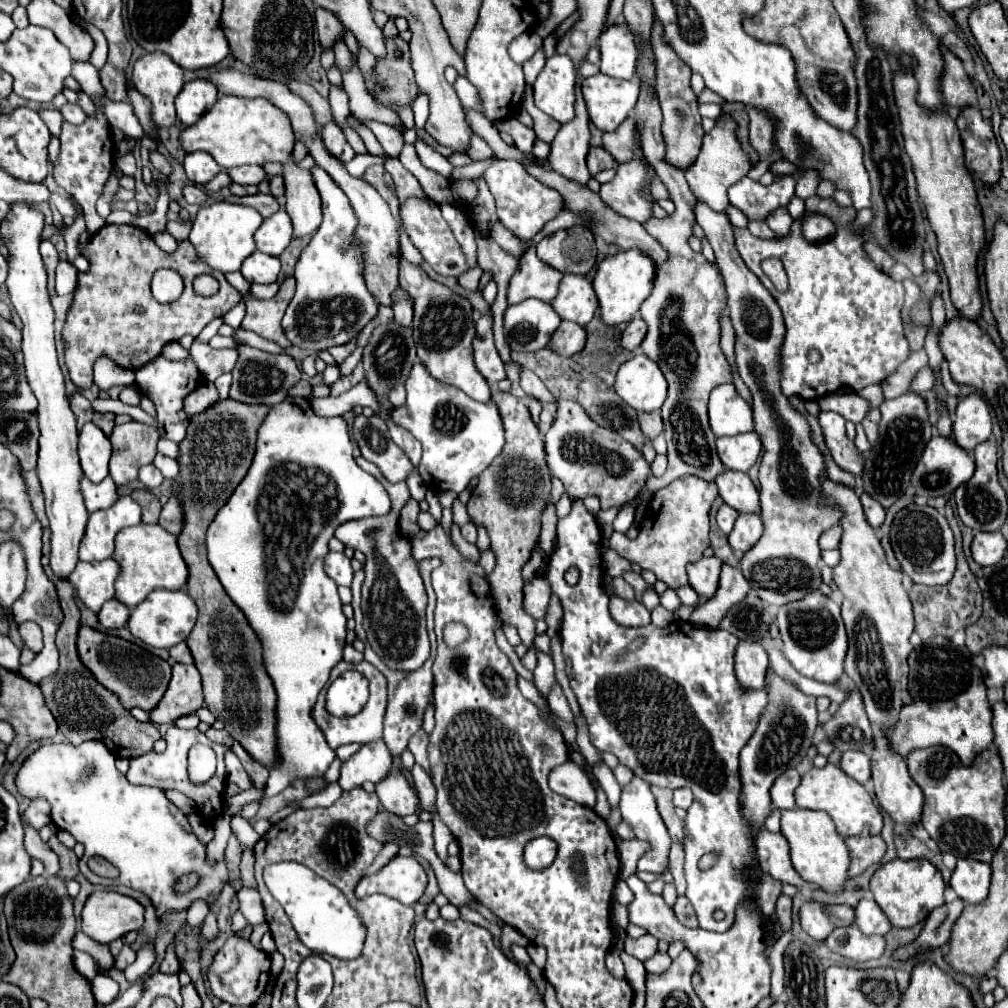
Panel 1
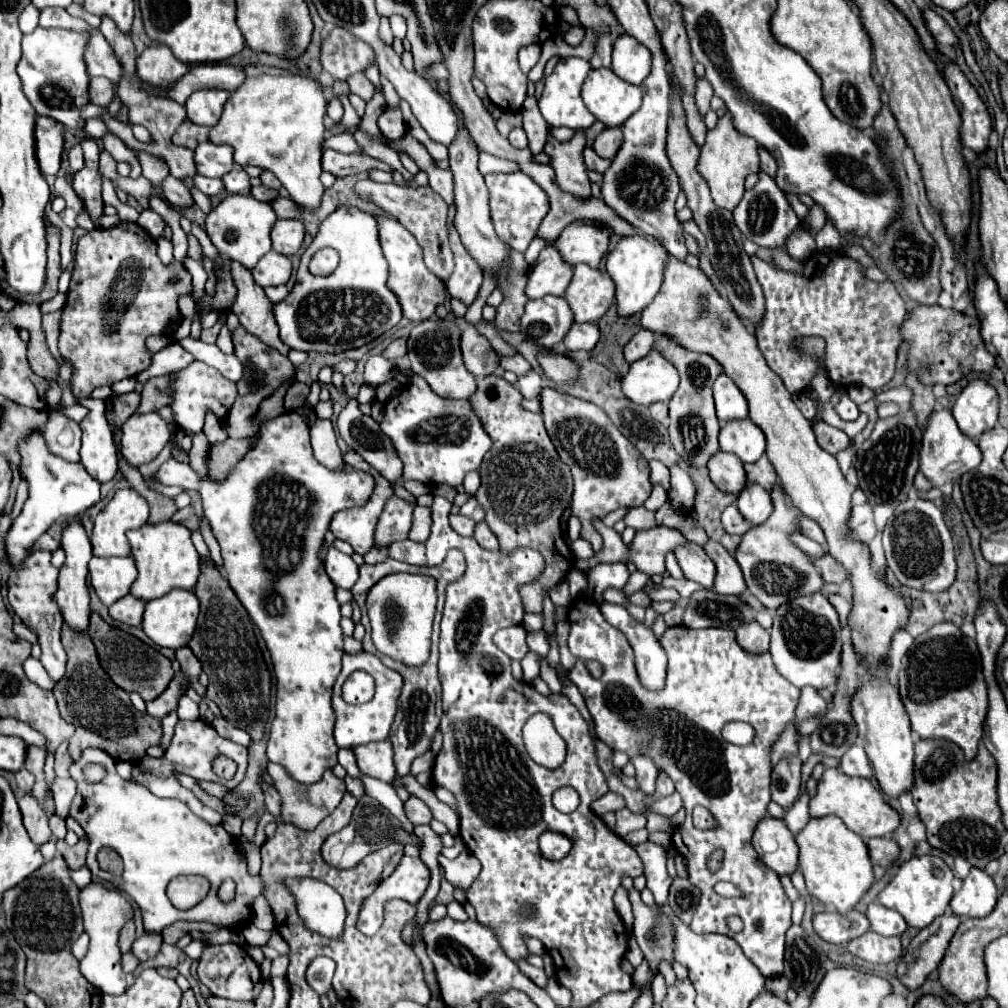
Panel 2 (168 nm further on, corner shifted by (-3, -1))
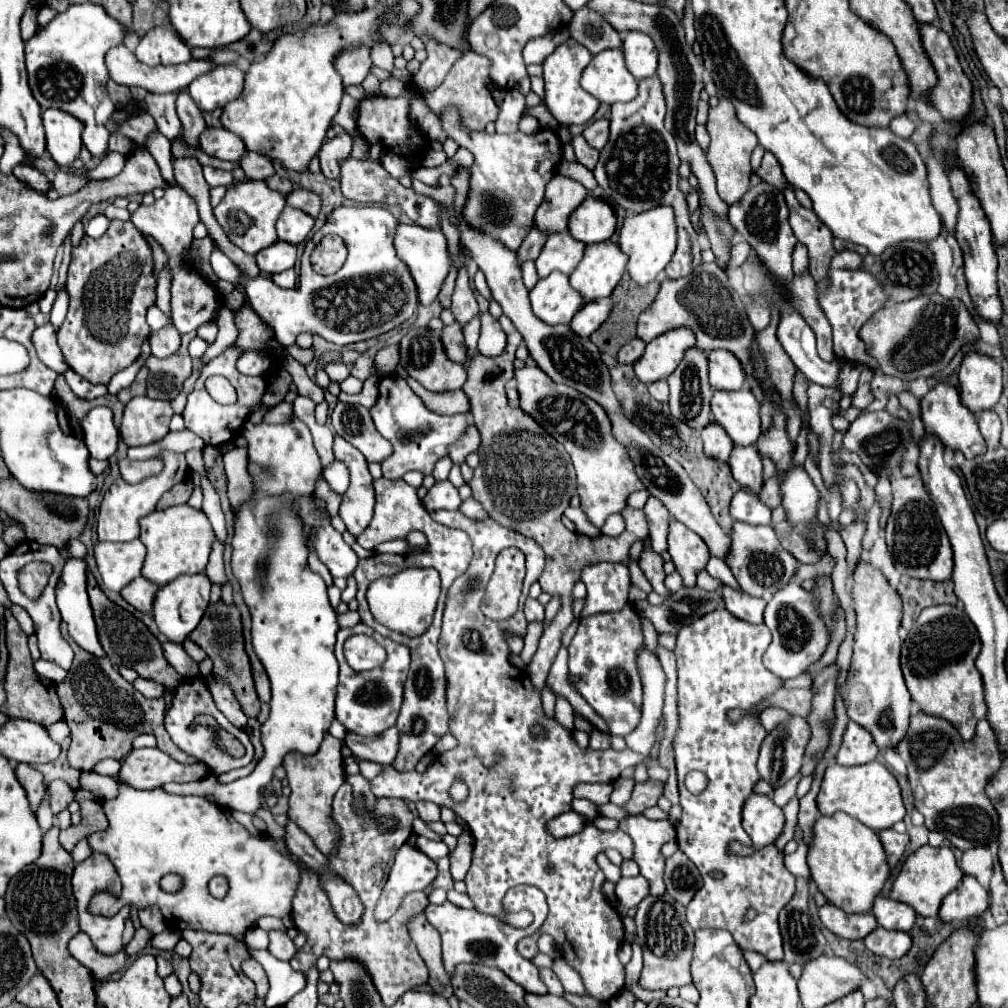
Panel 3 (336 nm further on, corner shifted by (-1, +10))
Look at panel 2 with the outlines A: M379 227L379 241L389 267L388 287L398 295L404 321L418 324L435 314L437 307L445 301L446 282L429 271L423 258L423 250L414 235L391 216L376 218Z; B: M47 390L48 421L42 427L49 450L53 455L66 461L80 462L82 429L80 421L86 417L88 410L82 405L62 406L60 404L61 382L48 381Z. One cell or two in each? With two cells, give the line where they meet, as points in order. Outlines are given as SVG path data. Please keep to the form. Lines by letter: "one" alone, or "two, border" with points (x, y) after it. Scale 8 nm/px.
A: one
B: two, border (61, 405), (59, 410), (79, 423)

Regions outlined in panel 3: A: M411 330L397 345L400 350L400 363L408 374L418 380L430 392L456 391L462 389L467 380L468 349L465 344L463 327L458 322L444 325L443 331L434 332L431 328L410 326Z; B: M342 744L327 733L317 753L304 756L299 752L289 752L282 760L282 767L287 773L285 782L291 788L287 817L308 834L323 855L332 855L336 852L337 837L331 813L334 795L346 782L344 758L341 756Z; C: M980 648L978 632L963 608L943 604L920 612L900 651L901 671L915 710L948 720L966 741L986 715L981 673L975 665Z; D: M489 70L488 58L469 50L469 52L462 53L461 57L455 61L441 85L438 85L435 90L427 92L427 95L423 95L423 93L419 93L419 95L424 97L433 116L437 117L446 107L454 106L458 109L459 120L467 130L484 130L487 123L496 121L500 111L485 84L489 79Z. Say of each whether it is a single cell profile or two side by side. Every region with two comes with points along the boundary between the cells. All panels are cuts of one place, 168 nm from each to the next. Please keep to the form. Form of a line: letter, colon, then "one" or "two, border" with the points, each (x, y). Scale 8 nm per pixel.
A: two, border (440, 333), (440, 340), (444, 345), (445, 353), (454, 361), (459, 361), (466, 365)
B: one
C: one
D: one

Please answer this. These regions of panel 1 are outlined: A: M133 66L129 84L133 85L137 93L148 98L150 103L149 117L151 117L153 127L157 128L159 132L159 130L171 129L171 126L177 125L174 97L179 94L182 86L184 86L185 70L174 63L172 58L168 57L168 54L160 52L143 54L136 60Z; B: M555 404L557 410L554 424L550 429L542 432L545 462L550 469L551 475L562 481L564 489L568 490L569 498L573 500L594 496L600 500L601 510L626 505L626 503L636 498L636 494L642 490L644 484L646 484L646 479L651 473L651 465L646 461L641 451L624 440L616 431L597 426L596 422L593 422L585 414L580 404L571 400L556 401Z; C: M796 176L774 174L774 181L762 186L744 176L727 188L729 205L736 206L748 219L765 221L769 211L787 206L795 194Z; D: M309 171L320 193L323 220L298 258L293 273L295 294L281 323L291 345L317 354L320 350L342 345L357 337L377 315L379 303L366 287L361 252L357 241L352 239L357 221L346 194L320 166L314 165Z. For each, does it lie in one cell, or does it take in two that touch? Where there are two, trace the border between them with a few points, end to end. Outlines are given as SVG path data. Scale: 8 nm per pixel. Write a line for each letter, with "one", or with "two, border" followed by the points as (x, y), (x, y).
A: one
B: one
C: one
D: one

